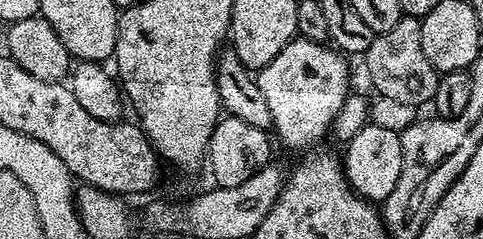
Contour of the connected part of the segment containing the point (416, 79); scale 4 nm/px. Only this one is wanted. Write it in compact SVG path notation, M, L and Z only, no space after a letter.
M401 16L398 24L390 28L390 32L375 35L370 48L362 56L362 62L373 88L376 89L375 93L381 98L423 108L436 97L441 73L434 68L434 64L430 64L430 60L426 60L426 52L422 52L422 28L419 18Z

